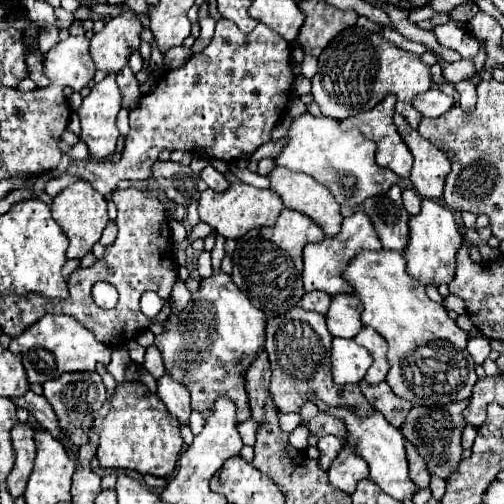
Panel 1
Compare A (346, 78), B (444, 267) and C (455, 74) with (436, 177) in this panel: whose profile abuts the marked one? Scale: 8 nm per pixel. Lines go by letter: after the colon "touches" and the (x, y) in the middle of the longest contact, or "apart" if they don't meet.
A: touches (406, 120)
B: touches (431, 198)
C: apart

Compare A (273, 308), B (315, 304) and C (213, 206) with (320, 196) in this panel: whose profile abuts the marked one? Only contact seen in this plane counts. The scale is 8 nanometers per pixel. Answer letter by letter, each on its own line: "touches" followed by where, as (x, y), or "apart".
A: touches (309, 217)
B: apart
C: touches (279, 196)

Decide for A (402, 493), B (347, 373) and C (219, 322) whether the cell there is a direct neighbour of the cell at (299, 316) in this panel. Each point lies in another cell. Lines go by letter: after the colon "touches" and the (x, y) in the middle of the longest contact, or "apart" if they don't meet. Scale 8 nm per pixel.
A: touches (346, 408)
B: touches (331, 368)
C: touches (265, 332)

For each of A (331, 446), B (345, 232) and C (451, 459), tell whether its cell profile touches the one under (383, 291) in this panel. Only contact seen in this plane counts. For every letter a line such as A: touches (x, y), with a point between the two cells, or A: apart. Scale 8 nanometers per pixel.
A: apart
B: touches (351, 258)
C: touches (441, 404)

